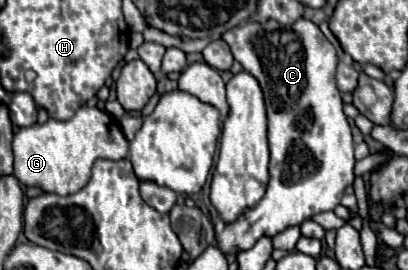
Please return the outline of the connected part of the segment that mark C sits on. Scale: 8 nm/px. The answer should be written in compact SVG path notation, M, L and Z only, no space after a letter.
M300 17L292 25L280 25L278 21L270 19L266 23L246 21L234 31L226 31L222 41L230 47L236 61L244 65L244 69L260 83L266 103L266 117L268 117L268 147L270 147L270 181L266 187L264 197L258 205L244 209L244 213L236 219L226 223L216 237L216 247L222 253L240 253L248 251L256 245L262 237L274 237L288 227L300 225L304 219L310 219L322 211L332 211L342 195L344 189L352 185L354 175L354 141L350 123L342 111L342 97L336 87L334 71L336 71L336 49L332 43L322 35L318 25Z

